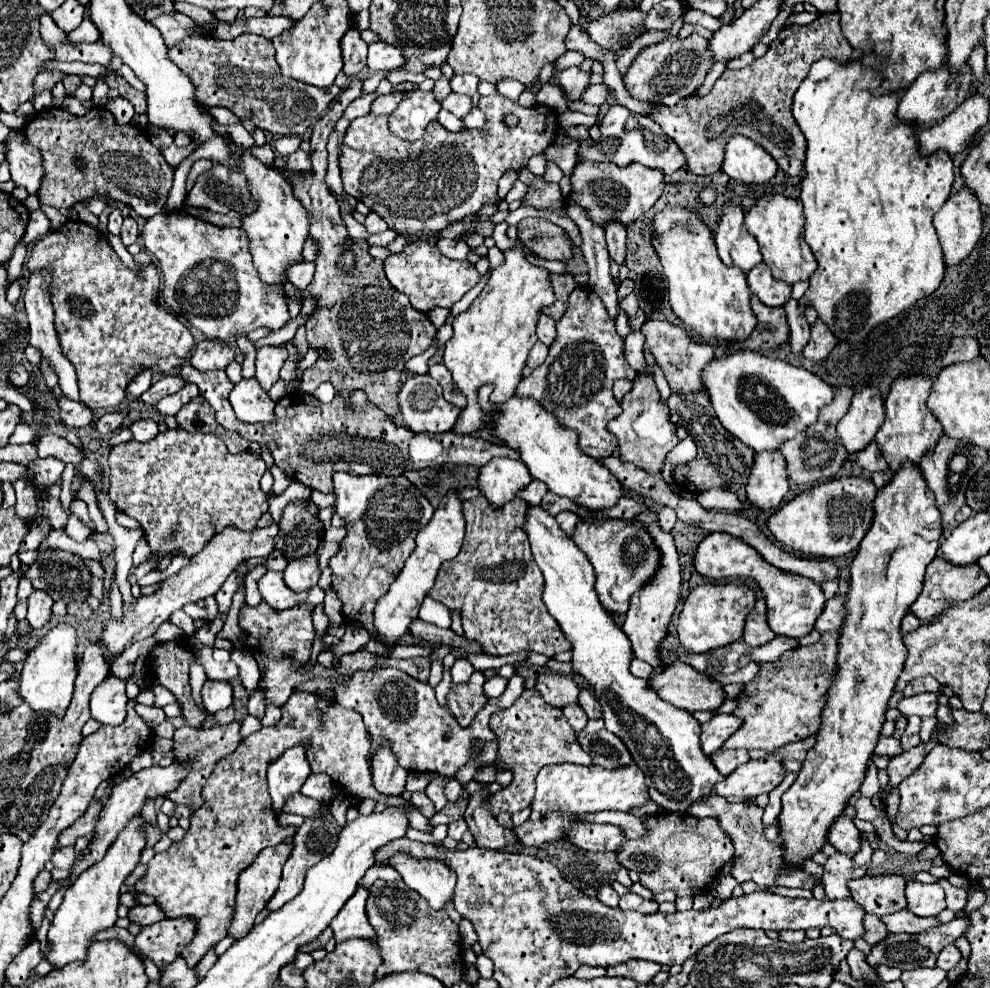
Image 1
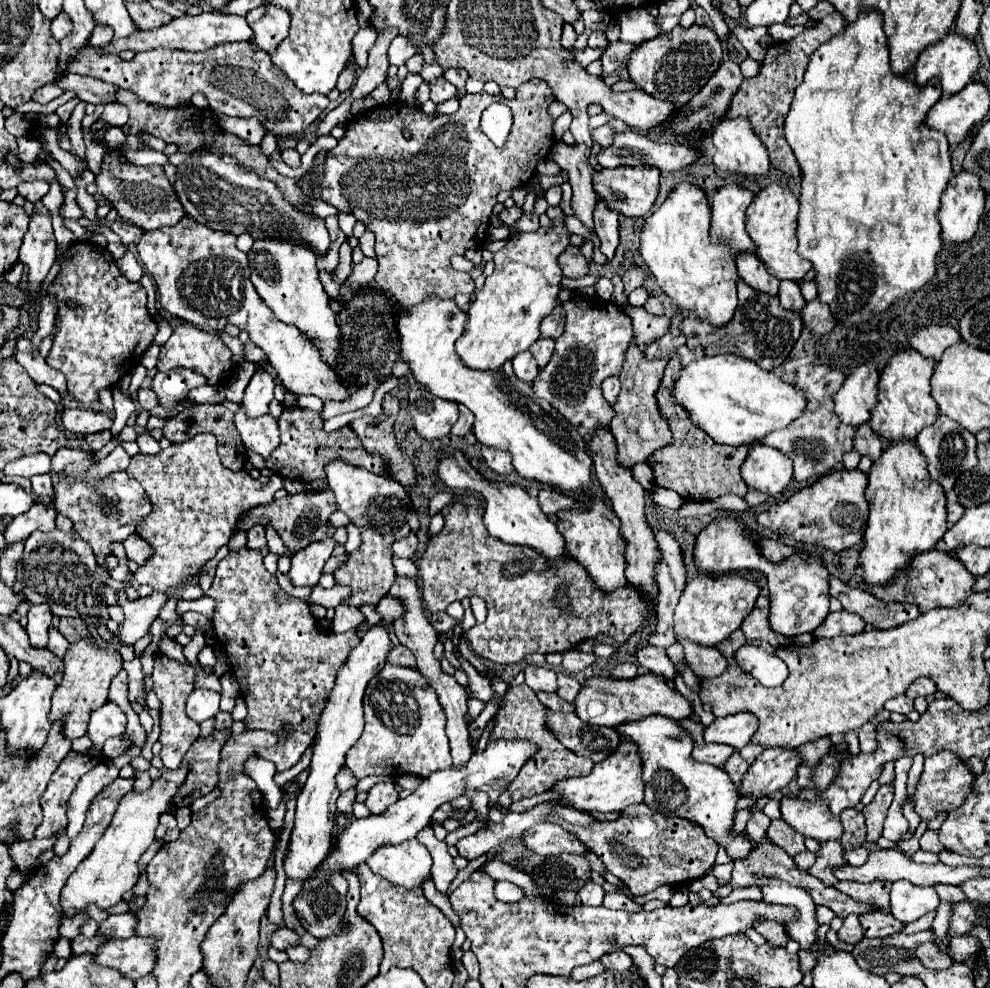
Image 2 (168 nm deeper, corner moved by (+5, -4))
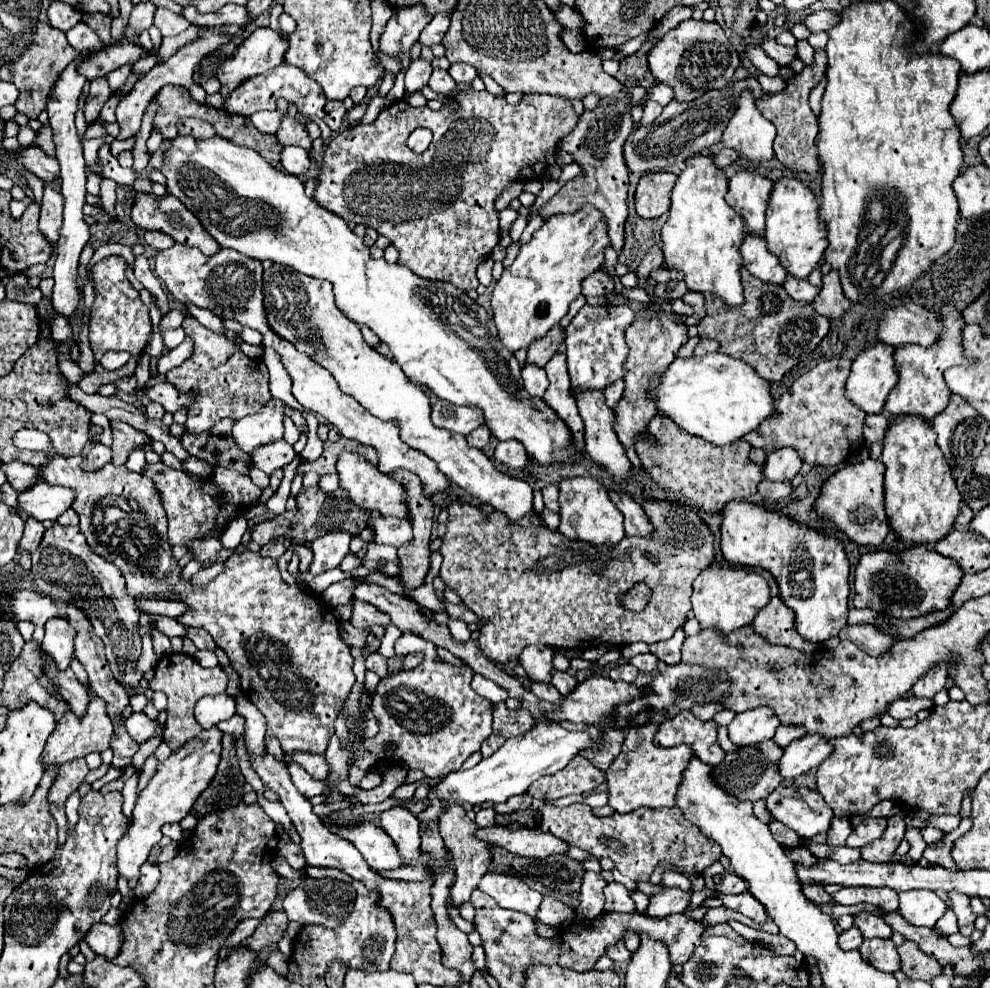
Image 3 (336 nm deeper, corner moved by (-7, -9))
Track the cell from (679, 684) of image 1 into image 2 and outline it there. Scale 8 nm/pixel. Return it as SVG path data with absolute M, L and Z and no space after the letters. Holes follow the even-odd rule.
M640 674L636 678L630 680L616 680L616 678L598 678L592 676L588 678L576 700L574 700L574 708L576 708L576 716L588 724L598 724L598 726L620 726L626 724L628 720L642 720L644 716L652 716L652 714L662 714L674 720L682 720L692 716L692 706L688 704L688 700L684 696L680 696L680 692L674 692L666 686L664 676L660 674Z

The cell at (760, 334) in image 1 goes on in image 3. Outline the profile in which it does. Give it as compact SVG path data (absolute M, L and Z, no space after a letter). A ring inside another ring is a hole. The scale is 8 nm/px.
M742 269L742 285L746 303L740 309L726 309L714 295L706 297L706 317L696 325L700 337L716 339L720 353L746 361L756 373L768 381L780 381L794 365L810 355L830 329L830 319L818 315L812 303L792 301L780 285L764 283Z

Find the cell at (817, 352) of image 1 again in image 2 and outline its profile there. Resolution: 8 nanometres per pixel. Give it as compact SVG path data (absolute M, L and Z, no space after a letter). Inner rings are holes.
M818 298L806 302L806 306L802 310L802 318L804 318L804 326L816 334L828 334L836 326L834 314Z

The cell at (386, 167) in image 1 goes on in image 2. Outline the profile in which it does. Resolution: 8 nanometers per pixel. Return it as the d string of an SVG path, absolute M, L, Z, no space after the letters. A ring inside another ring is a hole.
M530 80L516 90L514 100L506 100L502 94L490 96L486 92L464 94L460 98L460 108L450 116L426 114L418 106L408 106L402 102L386 102L354 116L346 124L344 136L338 140L334 154L326 156L320 196L338 212L352 214L368 230L374 232L378 258L378 272L374 280L376 286L392 292L402 304L416 304L428 292L446 298L474 292L474 280L470 278L470 274L456 272L450 266L450 258L464 256L466 250L476 244L484 246L490 226L490 214L496 204L496 194L500 190L514 190L524 186L534 176L536 164L542 158L548 158L550 146L554 142L554 120L548 114L548 106L552 102L554 94L548 84L544 84L542 80ZM492 102L504 102L514 114L512 130L502 148L496 148L480 130L482 110L486 110ZM402 130L410 130L412 140L406 140L402 136Z

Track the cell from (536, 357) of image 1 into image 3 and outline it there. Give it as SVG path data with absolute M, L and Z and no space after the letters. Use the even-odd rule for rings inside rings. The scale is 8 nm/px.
M526 365L522 369L522 377L524 377L524 389L530 393L530 395L536 395L536 397L542 397L546 387L548 387L548 377L544 373L542 367L538 365Z

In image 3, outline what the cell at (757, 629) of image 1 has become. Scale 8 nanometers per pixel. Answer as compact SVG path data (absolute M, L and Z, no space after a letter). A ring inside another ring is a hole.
M772 597L770 603L754 617L752 621L754 631L768 639L772 645L786 645L800 651L816 651L818 643L806 641L794 629L794 613L784 605L780 597Z

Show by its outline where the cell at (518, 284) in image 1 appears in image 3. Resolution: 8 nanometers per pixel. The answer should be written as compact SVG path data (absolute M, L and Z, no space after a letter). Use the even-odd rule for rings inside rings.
M584 205L580 211L570 215L554 215L548 221L544 221L544 225L538 231L534 231L532 239L520 247L518 257L510 267L504 269L500 281L492 291L492 321L496 323L500 343L510 353L528 349L534 341L544 337L554 325L560 323L560 319L568 313L570 303L580 295L582 279L600 269L600 263L604 261L602 251L608 243L610 239L606 233L604 219L592 205Z

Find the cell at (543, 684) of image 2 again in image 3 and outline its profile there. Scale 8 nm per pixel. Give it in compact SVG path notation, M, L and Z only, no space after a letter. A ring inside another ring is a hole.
M530 645L522 651L520 665L526 669L526 673L532 681L550 683L552 657L554 657L554 649L544 647L544 645Z

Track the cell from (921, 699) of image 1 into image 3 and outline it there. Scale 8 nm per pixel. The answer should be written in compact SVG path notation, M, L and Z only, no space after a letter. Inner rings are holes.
M896 699L894 703L888 705L888 713L894 717L894 719L908 719L908 717L916 717L918 711L922 709L932 709L934 703L930 699Z

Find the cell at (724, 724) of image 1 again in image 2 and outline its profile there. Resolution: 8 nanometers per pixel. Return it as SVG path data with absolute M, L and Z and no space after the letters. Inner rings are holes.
M738 712L732 716L716 718L704 732L704 740L728 744L736 750L744 748L758 730L758 718L750 712Z

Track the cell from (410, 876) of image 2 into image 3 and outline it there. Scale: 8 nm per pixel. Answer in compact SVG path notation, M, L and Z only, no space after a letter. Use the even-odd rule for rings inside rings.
M350 823L348 827L340 827L338 835L352 841L374 871L390 871L406 865L392 837L374 823Z

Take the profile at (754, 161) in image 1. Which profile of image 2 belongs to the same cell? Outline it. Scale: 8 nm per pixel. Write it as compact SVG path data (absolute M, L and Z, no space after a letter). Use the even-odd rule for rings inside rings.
M746 118L722 120L712 130L714 164L724 172L762 176L770 168L768 150Z

